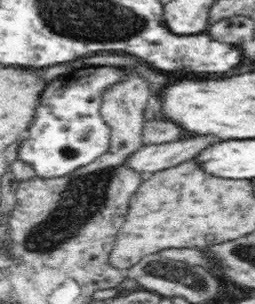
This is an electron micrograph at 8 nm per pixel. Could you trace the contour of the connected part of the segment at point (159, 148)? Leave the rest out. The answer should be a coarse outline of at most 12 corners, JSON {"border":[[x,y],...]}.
{"border":[[218,138],[143,145],[126,165],[144,175],[198,156]]}

